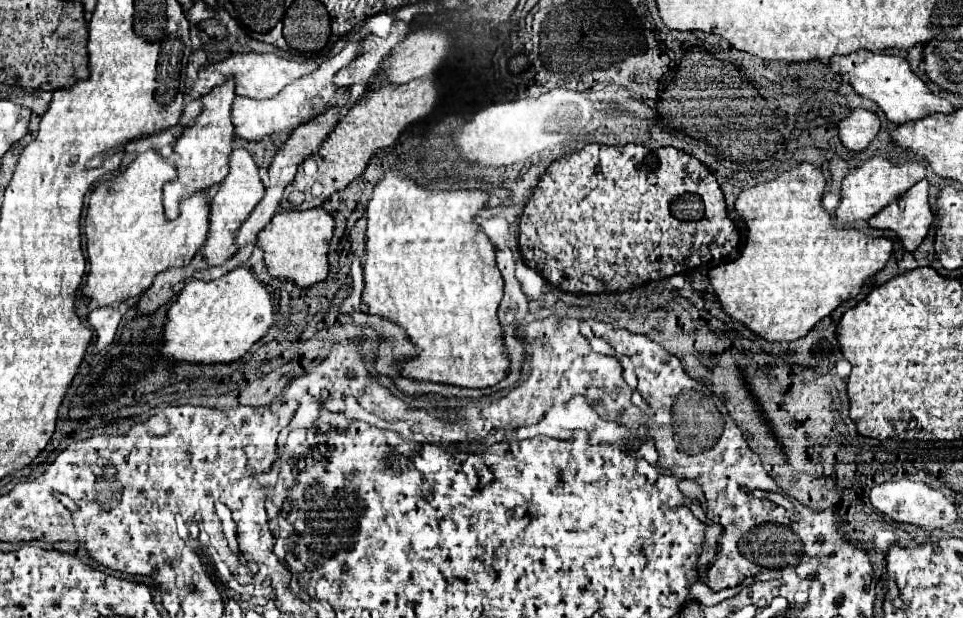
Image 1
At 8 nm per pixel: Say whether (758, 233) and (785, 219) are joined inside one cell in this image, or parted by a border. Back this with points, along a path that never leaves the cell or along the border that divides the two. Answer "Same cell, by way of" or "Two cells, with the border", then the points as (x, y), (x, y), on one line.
Same cell, by way of (774, 233)

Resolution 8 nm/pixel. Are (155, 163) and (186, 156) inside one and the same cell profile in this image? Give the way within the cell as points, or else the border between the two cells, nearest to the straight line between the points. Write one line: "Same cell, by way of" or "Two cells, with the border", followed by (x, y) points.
Two cells, with the border (172, 160), (174, 163), (175, 170), (177, 171), (177, 178), (175, 178), (175, 180), (173, 181), (167, 182), (163, 186), (163, 204), (165, 217)

